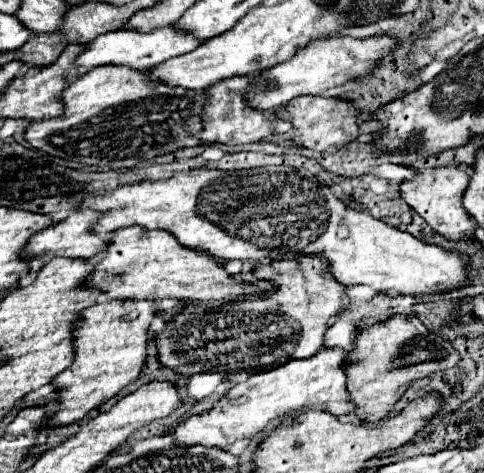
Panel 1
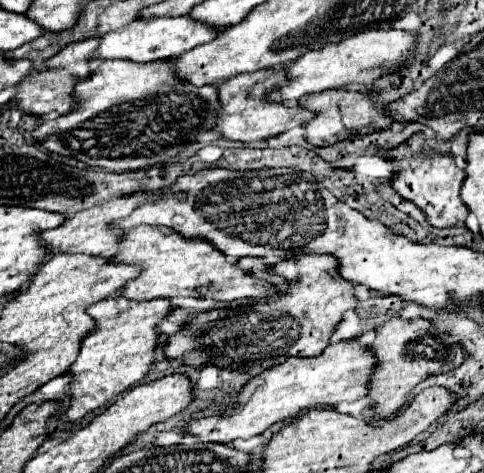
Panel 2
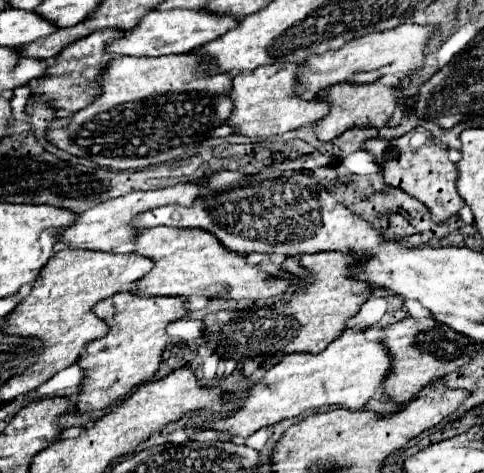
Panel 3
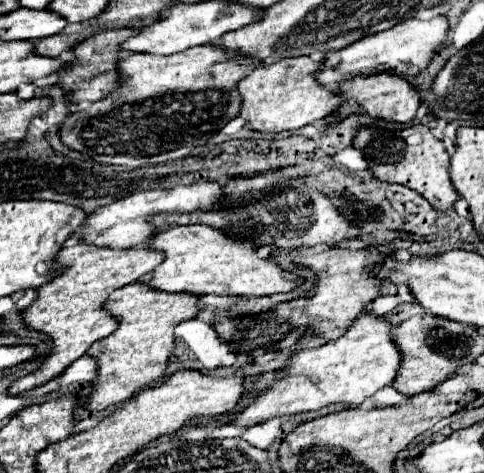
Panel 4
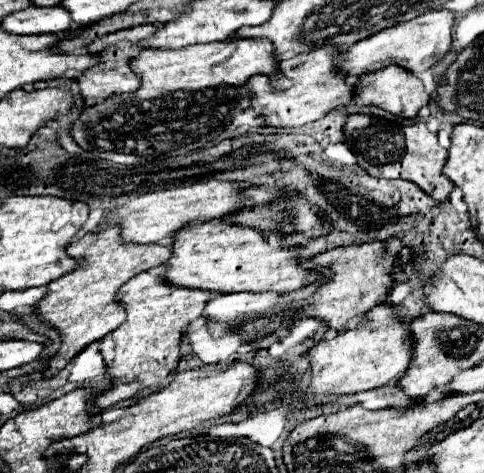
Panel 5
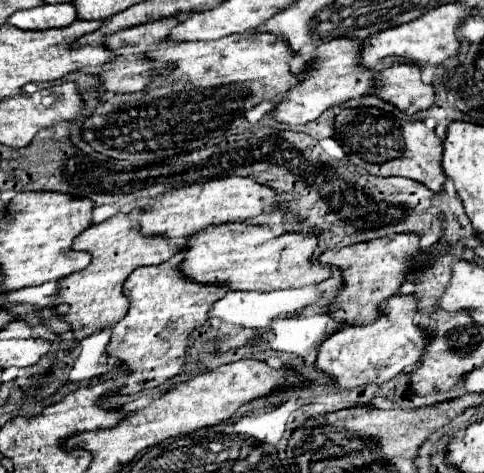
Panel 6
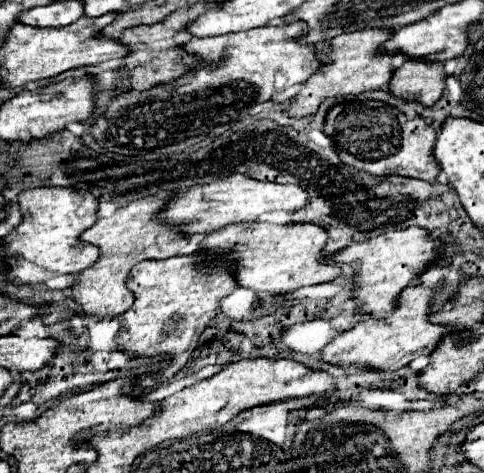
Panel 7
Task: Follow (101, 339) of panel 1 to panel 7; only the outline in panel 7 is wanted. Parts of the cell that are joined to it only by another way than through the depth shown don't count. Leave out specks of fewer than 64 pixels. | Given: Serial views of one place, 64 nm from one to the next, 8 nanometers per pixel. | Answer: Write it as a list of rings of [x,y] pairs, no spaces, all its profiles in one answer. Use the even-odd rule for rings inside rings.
[[[192,254],[156,262],[144,260],[132,268],[126,286],[136,300],[132,308],[122,316],[122,324],[118,330],[118,350],[128,352],[132,358],[160,358],[160,360],[168,360],[162,356],[174,358],[182,352],[194,352],[202,330],[216,316],[220,300],[236,290],[236,282],[232,280],[232,276],[228,276],[228,272],[224,272],[224,268],[212,270],[212,274],[204,274],[200,272],[200,268],[192,268]]]

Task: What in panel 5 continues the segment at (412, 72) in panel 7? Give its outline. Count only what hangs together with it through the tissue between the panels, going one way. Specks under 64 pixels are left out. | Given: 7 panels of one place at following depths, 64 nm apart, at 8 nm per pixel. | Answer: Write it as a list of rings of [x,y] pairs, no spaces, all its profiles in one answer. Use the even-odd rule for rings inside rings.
[[[388,66],[372,74],[362,74],[356,82],[356,96],[364,106],[378,106],[400,118],[414,118],[418,110],[430,102],[430,96],[426,94],[420,80],[414,78],[412,72],[404,72],[404,68],[396,66]]]

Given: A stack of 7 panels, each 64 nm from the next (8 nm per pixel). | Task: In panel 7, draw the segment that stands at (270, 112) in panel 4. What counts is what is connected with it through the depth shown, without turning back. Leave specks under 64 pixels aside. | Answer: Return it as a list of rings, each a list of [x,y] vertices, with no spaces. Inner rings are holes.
[[[360,30],[360,32],[346,32],[340,34],[324,44],[318,46],[318,60],[320,60],[320,70],[312,74],[304,88],[290,100],[286,112],[292,118],[306,118],[318,112],[322,100],[326,98],[338,98],[338,96],[348,96],[348,94],[360,94],[368,90],[380,90],[388,84],[390,74],[392,74],[392,58],[394,56],[372,56],[372,48],[388,36],[390,30]]]

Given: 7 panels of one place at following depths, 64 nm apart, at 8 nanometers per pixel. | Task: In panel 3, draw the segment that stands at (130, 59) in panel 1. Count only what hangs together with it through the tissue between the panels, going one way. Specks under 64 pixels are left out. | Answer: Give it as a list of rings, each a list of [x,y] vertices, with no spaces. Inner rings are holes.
[[[152,10],[144,14],[138,24],[124,32],[118,38],[112,38],[106,42],[104,50],[108,54],[118,54],[118,56],[166,56],[166,54],[184,54],[192,52],[194,48],[200,48],[202,44],[208,44],[220,34],[226,34],[232,30],[240,20],[232,20],[232,16],[208,16],[204,10]]]

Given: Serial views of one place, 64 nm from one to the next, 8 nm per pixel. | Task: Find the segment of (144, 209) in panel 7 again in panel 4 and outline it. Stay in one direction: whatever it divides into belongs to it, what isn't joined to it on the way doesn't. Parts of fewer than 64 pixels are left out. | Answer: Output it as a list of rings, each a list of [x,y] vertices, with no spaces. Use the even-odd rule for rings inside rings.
[[[74,244],[70,248],[62,248],[56,254],[58,268],[64,268],[48,282],[36,288],[34,302],[22,310],[24,324],[30,330],[42,332],[52,340],[52,350],[48,360],[32,374],[18,378],[10,384],[8,394],[16,396],[36,386],[46,384],[48,380],[56,378],[64,368],[68,368],[74,360],[78,360],[96,340],[106,338],[110,332],[116,330],[116,320],[104,312],[106,298],[126,286],[142,278],[144,274],[152,272],[156,264],[160,264],[160,252],[144,250],[110,250],[110,248],[92,248],[88,244]]]

